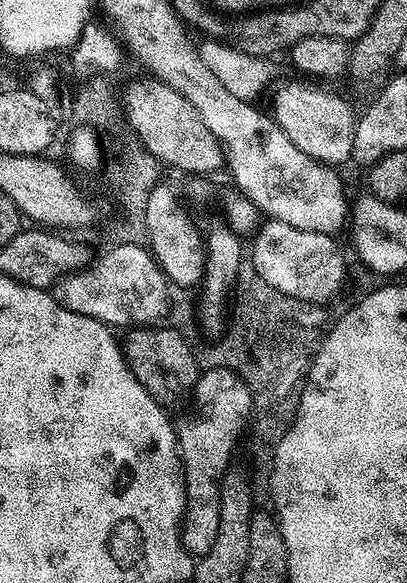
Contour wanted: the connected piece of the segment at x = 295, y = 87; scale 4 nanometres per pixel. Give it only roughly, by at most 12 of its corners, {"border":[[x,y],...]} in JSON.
{"border":[[292,81],[270,113],[298,151],[339,167],[357,114],[346,98]]}

